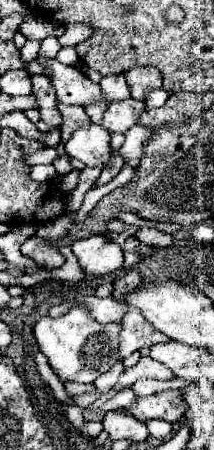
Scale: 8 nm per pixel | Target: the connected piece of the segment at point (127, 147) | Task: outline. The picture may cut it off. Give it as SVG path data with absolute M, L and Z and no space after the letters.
M135 125L135 127L131 127L127 133L125 133L125 143L123 143L123 147L119 149L119 151L115 151L115 153L121 153L123 157L127 157L127 159L139 159L141 155L143 155L143 149L145 149L145 145L147 145L147 139L151 139L153 137L153 131L151 131L151 127L143 127L143 125Z

